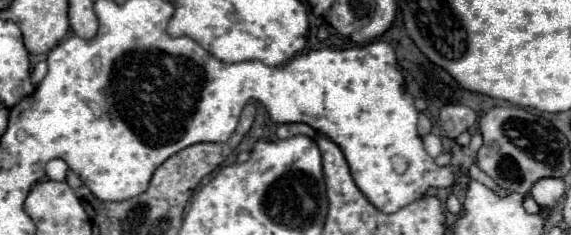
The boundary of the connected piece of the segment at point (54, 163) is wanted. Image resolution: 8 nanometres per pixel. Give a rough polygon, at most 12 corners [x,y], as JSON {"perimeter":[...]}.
{"perimeter":[[54,158],[46,164],[50,180],[64,182],[68,164],[62,158]]}

